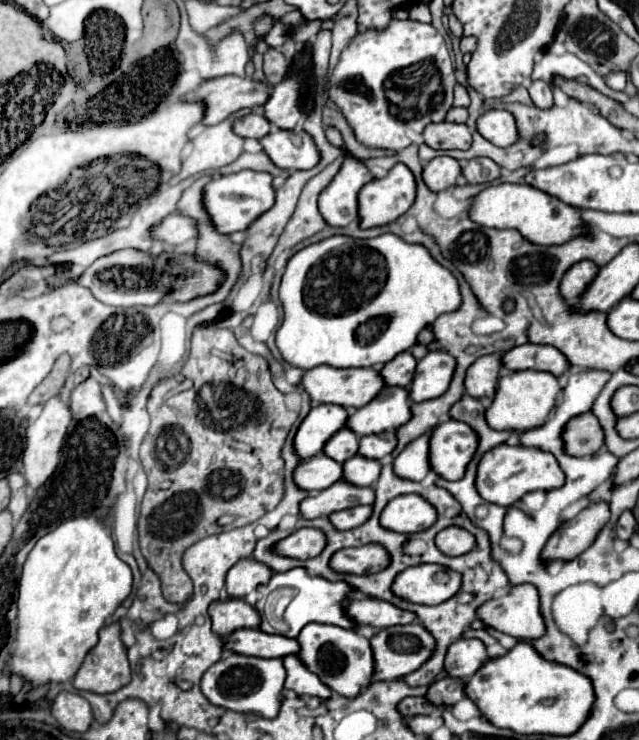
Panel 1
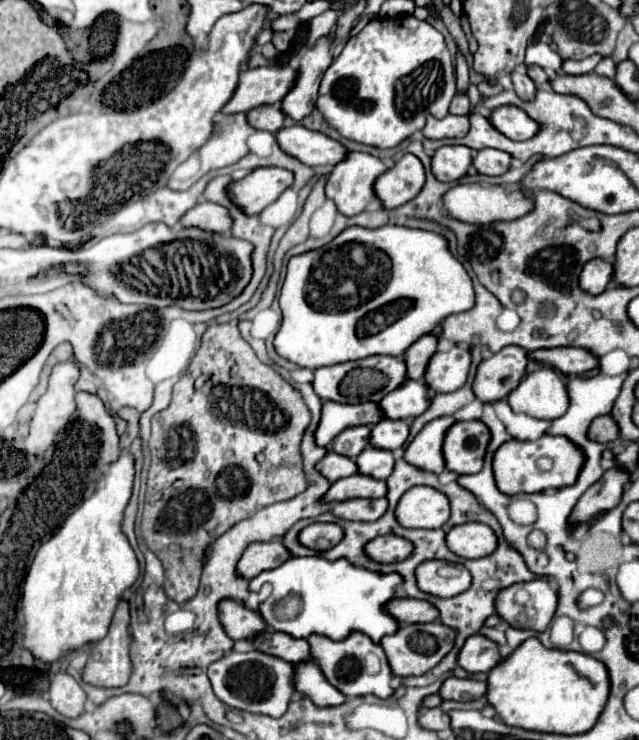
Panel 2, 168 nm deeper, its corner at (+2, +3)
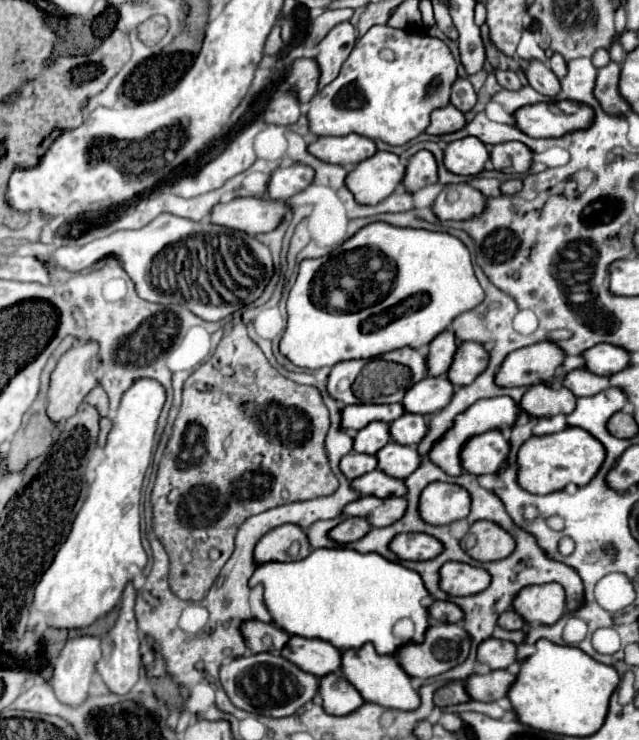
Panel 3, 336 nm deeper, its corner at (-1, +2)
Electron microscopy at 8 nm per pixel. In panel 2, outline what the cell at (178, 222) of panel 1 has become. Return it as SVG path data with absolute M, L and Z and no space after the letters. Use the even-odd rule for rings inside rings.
M199 202L195 208L191 208L183 218L181 226L195 226L207 232L229 232L233 226L233 218L229 210L215 202Z

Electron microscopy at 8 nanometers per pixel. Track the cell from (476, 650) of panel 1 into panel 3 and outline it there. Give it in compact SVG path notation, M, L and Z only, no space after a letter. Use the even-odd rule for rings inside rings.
M486 639L478 645L476 651L478 663L490 665L490 669L508 669L516 661L516 645L500 639Z

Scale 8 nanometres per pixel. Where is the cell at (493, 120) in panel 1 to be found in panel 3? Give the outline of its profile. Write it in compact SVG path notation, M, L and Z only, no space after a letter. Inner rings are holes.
M550 101L518 109L514 115L516 127L534 139L562 137L564 133L586 129L592 123L594 111L576 101Z

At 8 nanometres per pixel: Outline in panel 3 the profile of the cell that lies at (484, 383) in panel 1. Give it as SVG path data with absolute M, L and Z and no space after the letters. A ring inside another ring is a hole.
M552 341L516 349L498 367L494 383L498 387L528 387L538 381L548 381L554 377L554 371L562 359L562 349L558 349Z

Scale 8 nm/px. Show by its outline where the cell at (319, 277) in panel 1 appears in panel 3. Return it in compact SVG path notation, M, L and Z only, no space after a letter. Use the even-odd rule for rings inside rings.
M370 223L342 243L328 265L326 257L304 259L300 263L296 283L286 301L288 327L280 339L280 353L298 367L320 369L334 367L348 359L372 359L402 347L420 349L442 333L454 317L478 307L482 301L484 291L474 275L470 251L458 237L426 229L402 229L388 223ZM428 293L430 299L406 299Z

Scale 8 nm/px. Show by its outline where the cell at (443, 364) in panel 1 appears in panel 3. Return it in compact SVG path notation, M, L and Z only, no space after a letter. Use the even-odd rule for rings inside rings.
M464 341L458 345L446 377L452 385L470 385L488 365L488 351L480 343Z

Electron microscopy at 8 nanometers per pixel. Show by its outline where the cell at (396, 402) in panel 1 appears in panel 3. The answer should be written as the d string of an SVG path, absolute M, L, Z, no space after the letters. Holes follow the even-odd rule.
M440 375L440 377L426 377L418 381L418 385L412 385L404 399L404 411L406 413L418 413L418 415L432 415L440 409L444 409L450 403L452 397L452 383Z

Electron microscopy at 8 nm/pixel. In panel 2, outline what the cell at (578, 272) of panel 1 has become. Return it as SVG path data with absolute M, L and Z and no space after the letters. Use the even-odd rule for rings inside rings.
M601 258L589 260L579 276L579 284L589 294L601 294L613 282L613 264Z

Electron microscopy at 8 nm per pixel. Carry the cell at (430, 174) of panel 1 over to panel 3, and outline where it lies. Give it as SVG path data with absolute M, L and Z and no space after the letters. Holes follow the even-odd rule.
M476 137L448 143L444 149L444 167L456 175L478 175L488 161L488 149Z

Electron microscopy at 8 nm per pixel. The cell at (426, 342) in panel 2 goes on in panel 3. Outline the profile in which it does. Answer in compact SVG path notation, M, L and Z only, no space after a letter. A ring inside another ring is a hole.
M452 331L440 333L430 345L428 345L428 355L426 355L426 365L428 365L428 375L438 377L444 375L446 369L450 367L450 361L456 351L456 337Z

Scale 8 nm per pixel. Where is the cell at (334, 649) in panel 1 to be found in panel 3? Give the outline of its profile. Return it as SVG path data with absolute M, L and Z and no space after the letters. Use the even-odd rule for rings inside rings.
M362 645L360 649L344 649L340 671L342 671L344 679L350 681L358 689L358 693L362 695L364 701L378 703L378 705L390 707L390 709L402 709L402 711L410 711L420 705L420 697L418 697L416 689L412 689L410 677L398 665L396 657L378 655L374 645Z

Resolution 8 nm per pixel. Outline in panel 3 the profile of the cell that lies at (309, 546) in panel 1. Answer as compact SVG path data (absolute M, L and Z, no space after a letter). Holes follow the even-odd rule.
M350 517L350 519L338 523L338 525L328 533L328 537L330 537L332 541L336 541L336 543L346 545L346 543L354 543L354 541L362 539L368 531L370 531L370 525L368 525L366 519L362 519L362 517L352 519L352 517Z

